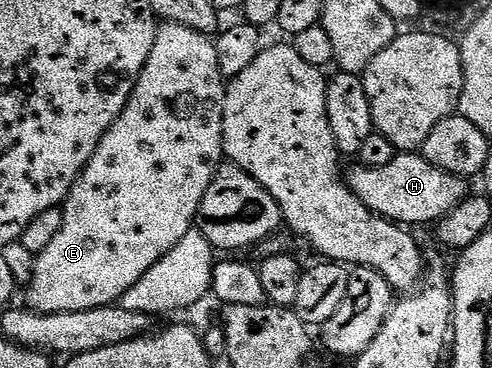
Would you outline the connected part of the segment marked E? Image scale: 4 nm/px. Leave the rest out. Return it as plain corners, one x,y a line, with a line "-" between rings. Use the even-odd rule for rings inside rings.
170,23
160,24
155,31
153,51
149,51
149,59
145,67
135,78
121,115
109,127
97,151
93,151
89,163
73,183
67,200
61,206
63,222
60,223
59,230
48,239
47,246
40,251
39,258
31,269
31,282
27,285
26,308
34,309
37,313
68,313
69,311
89,311
122,302
125,291
129,291
129,287
133,287
133,283
137,283
137,279
141,279
141,275
145,275
145,271
149,271
149,267
153,267
157,259
173,251
177,239
181,239
196,224
201,199
205,199
205,191
209,191
209,183
215,177
215,172
219,170
220,165
224,164
223,108
226,94
225,78
221,75
221,67
217,67
217,47
214,40
208,34
198,33
189,27

